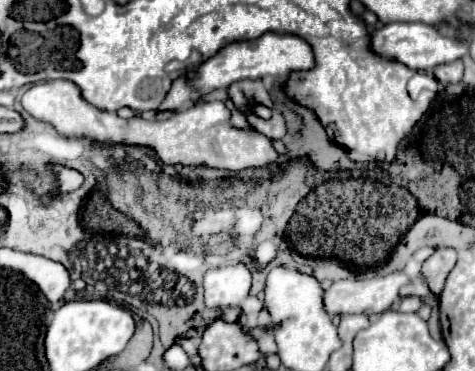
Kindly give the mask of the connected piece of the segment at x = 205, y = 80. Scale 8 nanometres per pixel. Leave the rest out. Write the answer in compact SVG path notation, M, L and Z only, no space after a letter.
M265 33L259 39L253 41L233 41L221 47L213 57L209 57L209 63L201 63L197 67L199 77L195 81L187 81L185 77L179 77L173 81L171 91L167 93L165 101L161 103L159 111L173 109L181 111L187 105L193 105L201 95L213 91L213 89L227 89L231 83L241 79L259 79L265 75L289 75L293 71L311 71L315 67L315 55L311 45L297 37L297 35L281 35L281 33Z

